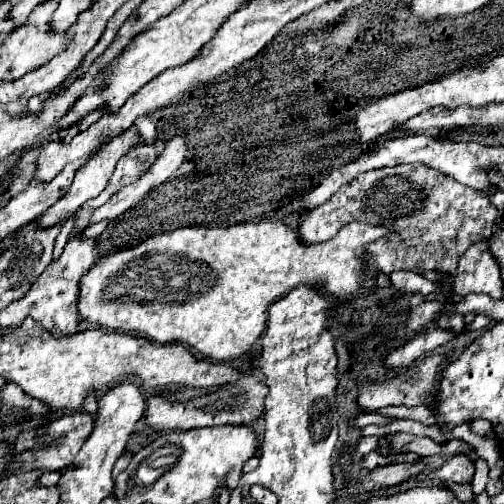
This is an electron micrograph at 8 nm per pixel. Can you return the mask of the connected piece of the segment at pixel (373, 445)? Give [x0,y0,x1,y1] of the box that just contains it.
[355,437,379,455]

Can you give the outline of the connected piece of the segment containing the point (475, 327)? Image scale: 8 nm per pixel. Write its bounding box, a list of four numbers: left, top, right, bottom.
[465,313,491,331]

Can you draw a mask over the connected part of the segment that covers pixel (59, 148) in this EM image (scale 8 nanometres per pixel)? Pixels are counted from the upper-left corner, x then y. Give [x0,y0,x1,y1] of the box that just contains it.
[37,141,67,181]

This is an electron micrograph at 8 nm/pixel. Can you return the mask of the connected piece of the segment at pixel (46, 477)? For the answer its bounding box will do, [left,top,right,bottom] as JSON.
[38,468,66,487]

